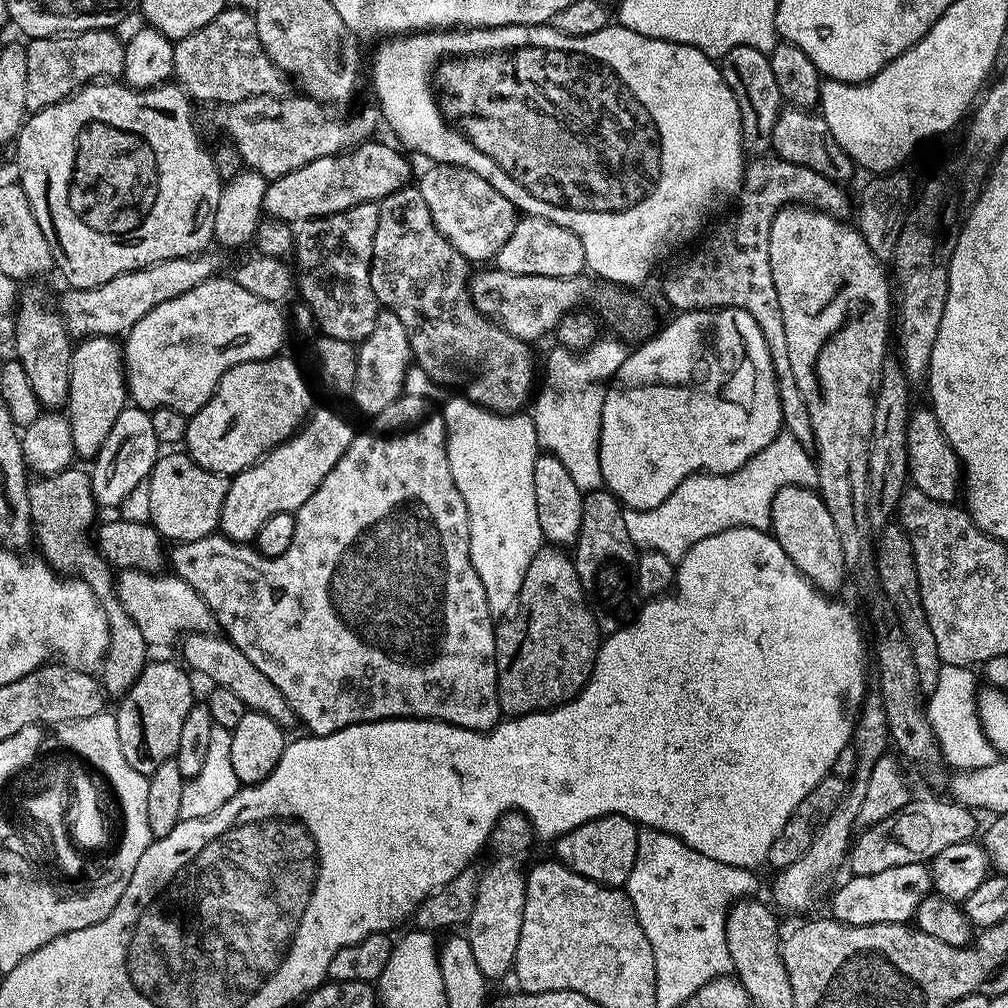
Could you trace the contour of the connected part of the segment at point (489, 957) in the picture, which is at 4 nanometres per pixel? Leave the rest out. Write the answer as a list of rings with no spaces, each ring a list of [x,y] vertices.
[[[506,812],[494,826],[490,837],[492,861],[479,873],[476,881],[476,901],[466,925],[466,935],[474,958],[478,961],[478,970],[482,970],[484,979],[489,982],[500,980],[513,971],[518,954],[518,938],[522,934],[522,914],[526,906],[526,863],[524,859],[532,848],[534,833],[532,824],[521,812]]]

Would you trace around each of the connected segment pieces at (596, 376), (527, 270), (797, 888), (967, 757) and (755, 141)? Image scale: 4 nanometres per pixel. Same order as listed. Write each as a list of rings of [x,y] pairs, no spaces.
[[[604,338],[597,339],[587,351],[573,351],[561,346],[554,348],[544,364],[545,388],[535,393],[530,404],[536,443],[547,455],[558,458],[558,462],[566,466],[570,478],[574,478],[574,486],[578,486],[583,493],[592,492],[604,483],[600,465],[600,423],[602,422],[602,402],[606,391],[604,380],[611,381],[615,377],[616,371],[620,369],[620,363],[628,357],[629,349],[623,348],[616,340],[604,340]]]
[[[530,215],[517,219],[514,232],[498,250],[494,264],[510,274],[542,274],[550,278],[578,276],[586,268],[582,242],[569,228],[558,226],[540,216]]]
[[[878,692],[869,693],[857,716],[856,728],[853,732],[852,747],[855,750],[855,770],[849,779],[847,792],[830,816],[826,818],[826,822],[817,830],[806,854],[792,866],[779,869],[775,873],[772,896],[777,904],[775,904],[777,909],[782,908],[786,912],[806,912],[812,909],[822,894],[822,888],[828,885],[833,878],[835,870],[845,865],[857,827],[857,816],[862,810],[863,799],[866,798],[870,773],[872,773],[875,763],[887,753],[890,746],[888,734],[889,728],[882,698]]]
[[[941,664],[936,686],[927,695],[925,712],[931,728],[938,738],[945,763],[954,770],[972,771],[992,765],[998,758],[996,748],[982,730],[980,713],[977,710],[978,687],[973,667]]]
[[[734,46],[734,50],[718,60],[722,78],[726,78],[726,86],[730,86],[730,90],[734,90],[734,98],[738,98],[744,151],[756,158],[772,152],[774,122],[778,122],[782,107],[778,82],[774,79],[774,70],[770,70],[768,58],[769,53],[754,50],[754,46]]]

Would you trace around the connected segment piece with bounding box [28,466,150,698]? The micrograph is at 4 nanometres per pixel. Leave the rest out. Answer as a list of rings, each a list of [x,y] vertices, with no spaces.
[[[73,466],[58,474],[36,476],[28,485],[28,497],[34,540],[37,545],[40,543],[39,555],[48,561],[54,571],[84,580],[104,606],[110,642],[98,679],[109,697],[119,698],[130,690],[130,686],[134,686],[138,674],[142,674],[145,664],[149,663],[150,646],[146,638],[142,638],[142,630],[138,630],[134,618],[130,618],[130,614],[120,605],[113,569],[104,561],[104,556],[90,535],[97,523],[98,511],[91,475],[85,469],[83,472],[79,466]]]

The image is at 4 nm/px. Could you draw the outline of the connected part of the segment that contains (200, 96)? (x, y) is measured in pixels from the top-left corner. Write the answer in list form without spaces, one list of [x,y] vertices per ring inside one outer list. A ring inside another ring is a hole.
[[[227,7],[202,30],[194,30],[174,43],[175,83],[193,101],[213,100],[213,105],[242,102],[251,96],[287,97],[290,80],[266,54],[258,38],[256,18],[251,11]]]

